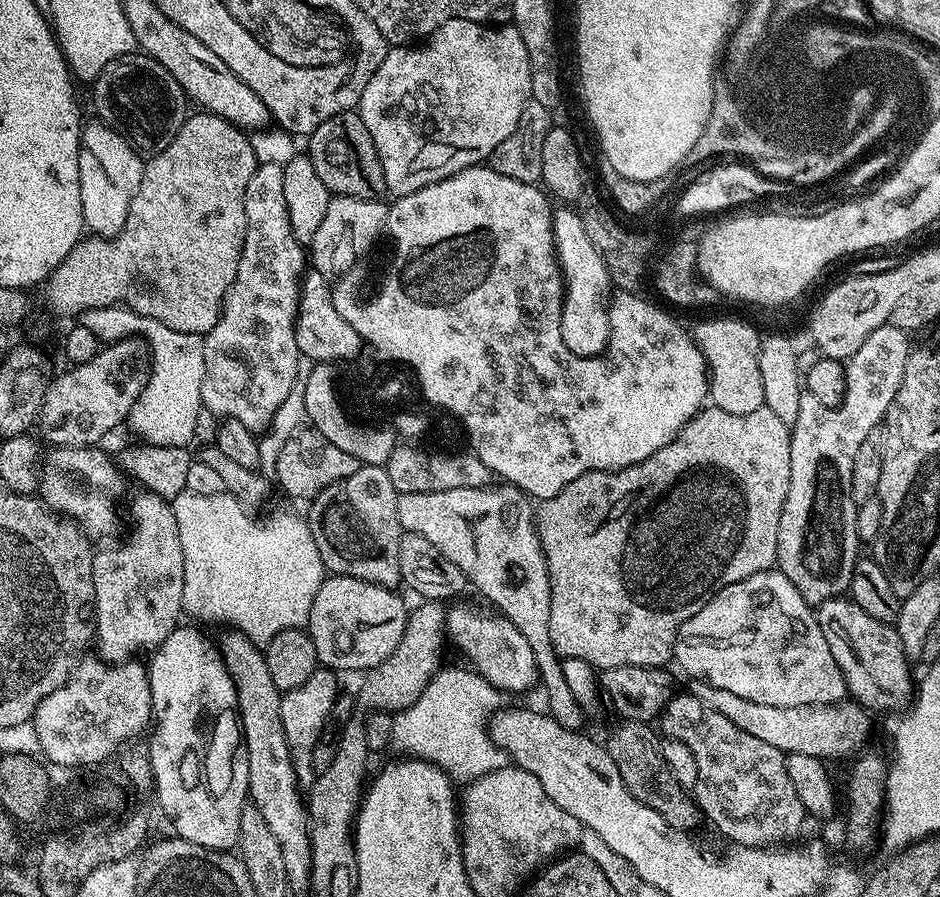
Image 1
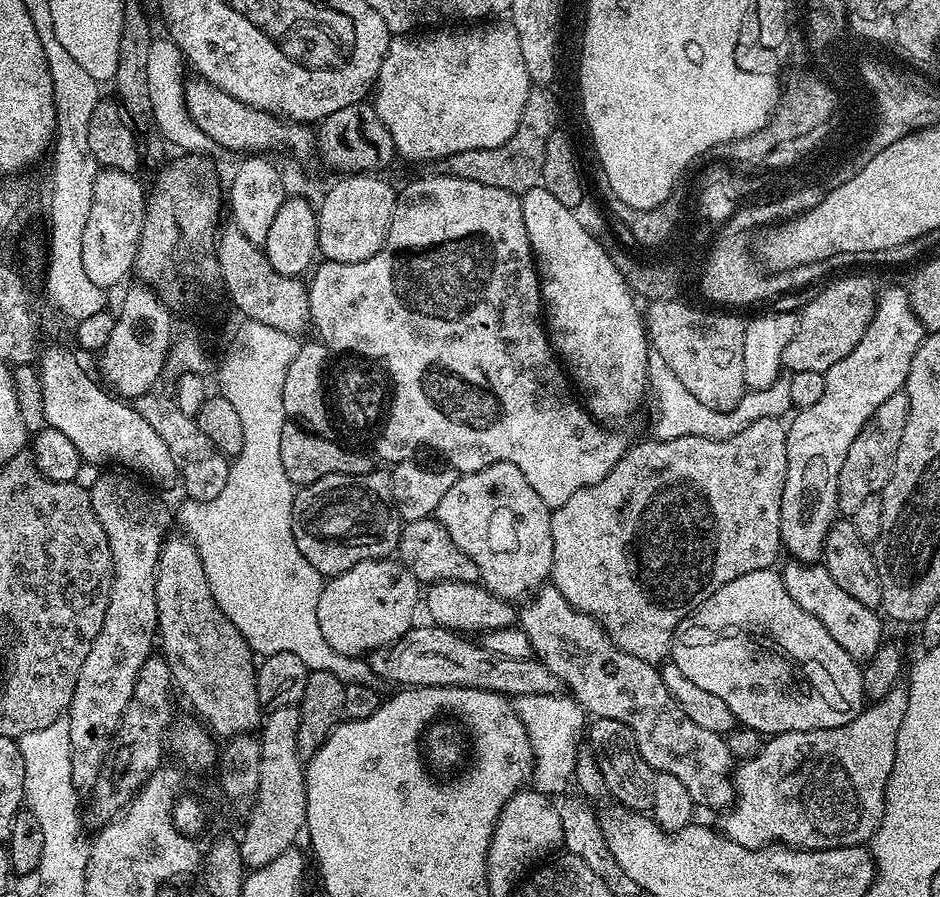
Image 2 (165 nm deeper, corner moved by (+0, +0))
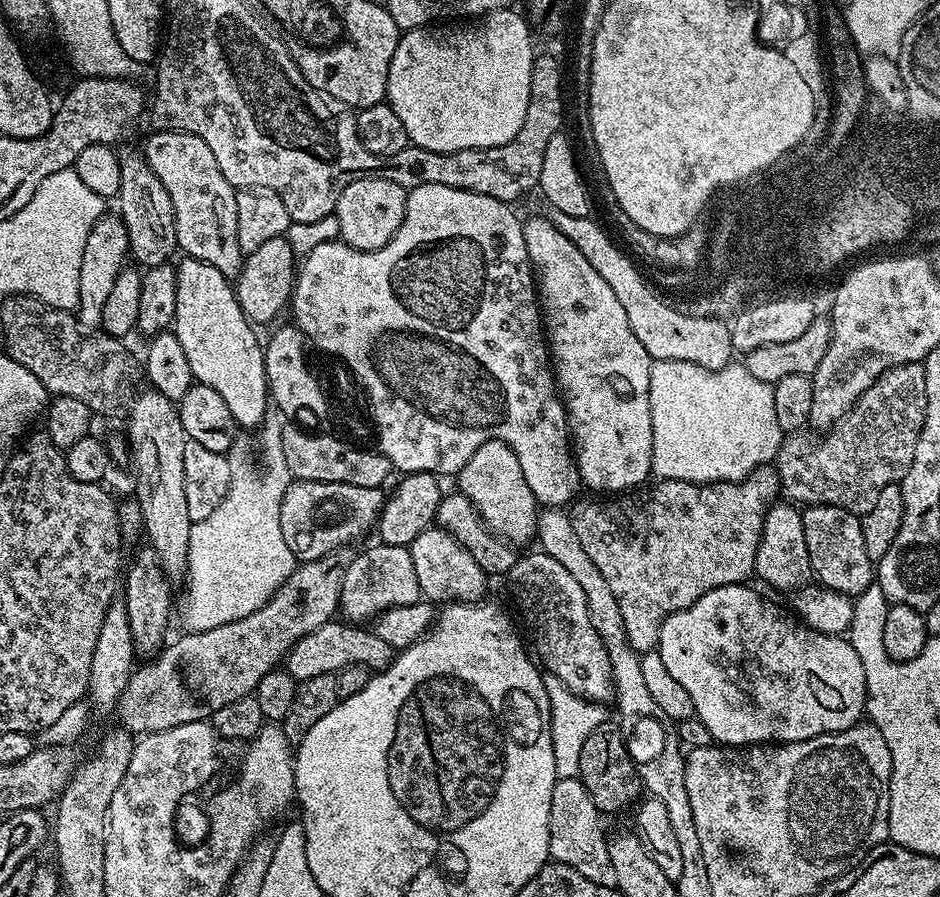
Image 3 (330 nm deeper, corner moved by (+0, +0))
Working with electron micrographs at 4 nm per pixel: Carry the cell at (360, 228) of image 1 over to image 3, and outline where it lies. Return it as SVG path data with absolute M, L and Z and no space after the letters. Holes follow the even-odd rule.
M369 174L350 182L342 190L334 213L339 239L352 248L367 252L386 246L386 242L394 238L398 226L402 226L408 193L409 189L398 186L398 182L386 174Z

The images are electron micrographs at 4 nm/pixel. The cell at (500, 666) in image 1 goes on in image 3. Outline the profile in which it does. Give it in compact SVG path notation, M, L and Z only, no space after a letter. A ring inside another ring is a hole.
M433 526L422 530L422 534L414 538L408 553L414 562L414 574L418 577L420 594L425 601L447 606L453 602L480 602L485 599L484 591L490 584L490 577L445 528Z

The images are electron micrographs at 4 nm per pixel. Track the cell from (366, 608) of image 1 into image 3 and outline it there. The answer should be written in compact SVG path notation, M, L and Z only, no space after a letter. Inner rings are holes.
M379 542L373 544L373 548L365 552L356 552L354 562L350 562L350 570L346 570L346 578L342 578L339 611L345 612L348 615L345 617L352 622L372 622L392 607L410 606L422 600L408 548Z

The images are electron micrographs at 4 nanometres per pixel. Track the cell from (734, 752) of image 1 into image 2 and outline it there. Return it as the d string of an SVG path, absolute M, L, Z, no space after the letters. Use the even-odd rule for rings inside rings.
M550 582L536 589L524 606L518 612L518 627L530 640L535 659L546 665L550 674L557 676L561 685L585 713L596 718L614 718L614 722L622 722L622 726L631 728L640 757L652 767L653 773L674 774L674 778L678 778L678 782L682 782L682 786L690 790L690 798L701 809L724 810L733 803L734 759L732 760L732 752L724 741L727 739L721 733L705 730L690 722L686 710L682 710L670 690L666 690L666 682L660 677L657 665L647 664L642 658L634 658L634 654L626 654L621 648L617 648L604 633L604 627L593 616L582 614L574 606L570 606L570 602L566 602L566 598L562 598L560 591Z

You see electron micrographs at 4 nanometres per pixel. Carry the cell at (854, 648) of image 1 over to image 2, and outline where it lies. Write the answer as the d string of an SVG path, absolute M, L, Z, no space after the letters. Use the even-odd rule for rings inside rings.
M788 562L788 565L782 568L782 575L786 594L790 594L790 598L794 598L794 602L798 602L802 610L806 610L806 614L814 614L814 618L818 618L818 622L826 626L830 638L834 638L834 642L838 642L838 646L842 646L842 650L846 650L850 658L858 662L867 662L874 658L874 654L886 640L877 609L862 606L858 598L850 598L850 594L846 594L846 590L842 590L842 586L838 586L838 582L830 578L823 563Z

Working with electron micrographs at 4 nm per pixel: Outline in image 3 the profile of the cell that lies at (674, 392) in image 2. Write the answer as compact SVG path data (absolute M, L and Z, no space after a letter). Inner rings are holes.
M655 360L650 372L650 422L652 423L652 470L653 477L662 480L685 480L691 484L719 484L734 480L745 480L756 468L771 465L776 459L780 443L784 441L785 433L778 426L778 417L774 410L773 385L754 378L746 370L743 361L733 360L718 371L710 371L696 363L681 360Z

